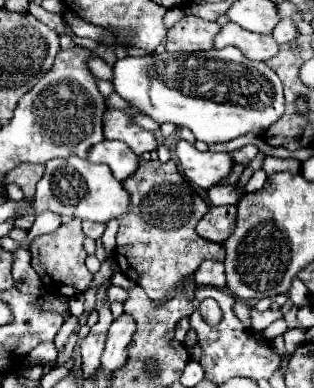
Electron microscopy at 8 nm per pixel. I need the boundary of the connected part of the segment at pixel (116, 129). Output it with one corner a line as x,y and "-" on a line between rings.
106,112
104,138
120,140
120,142
128,144
134,150
134,154
138,154
138,156
142,156
144,152
152,152
156,148
154,134
136,126
130,120
130,114
124,114
124,112

